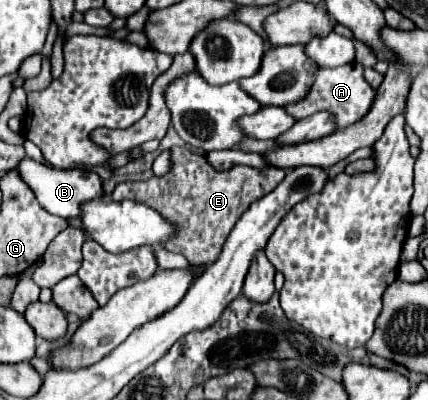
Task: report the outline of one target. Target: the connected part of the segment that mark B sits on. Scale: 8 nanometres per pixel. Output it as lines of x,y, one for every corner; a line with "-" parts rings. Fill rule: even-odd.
29,158
21,160
21,164
17,166
23,180
33,188
39,204
55,216
61,216
65,220
73,220
81,216
81,206
85,202
91,202
95,198
103,196
103,184
99,174
95,172
81,172
81,170
57,170
57,168
47,168
39,162
33,162

